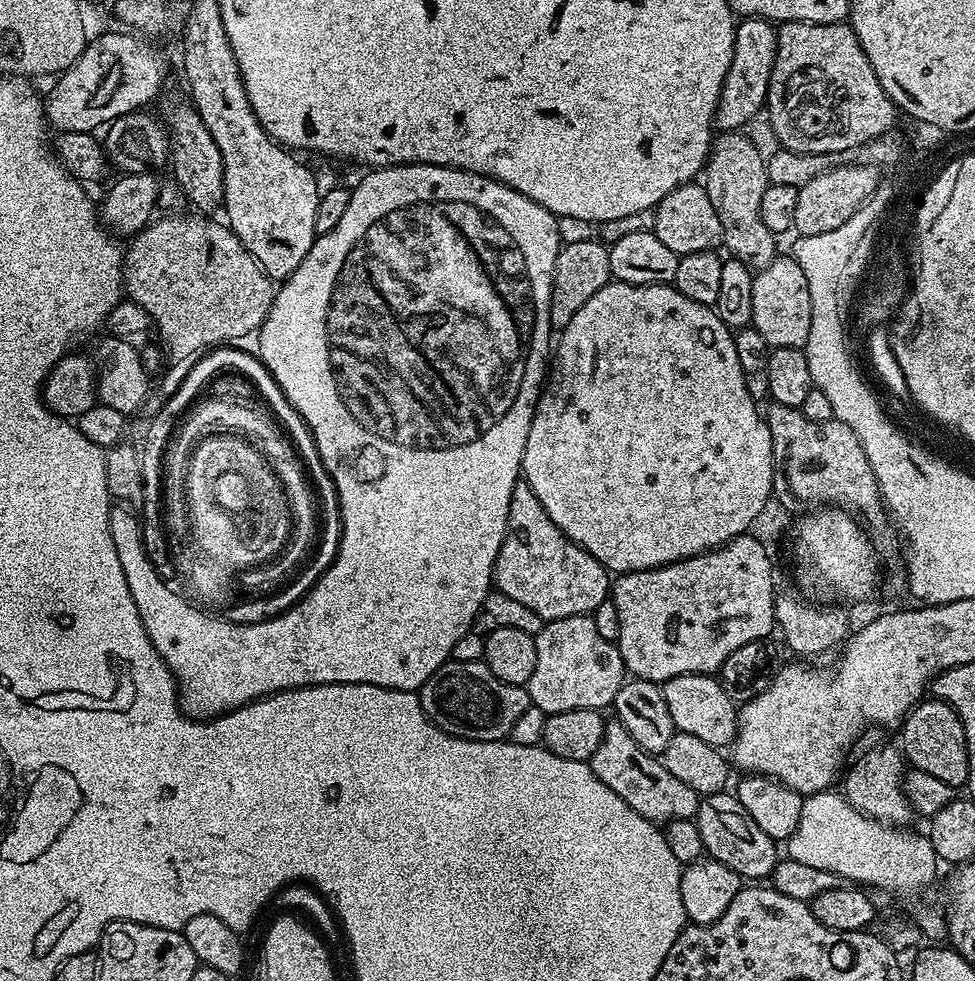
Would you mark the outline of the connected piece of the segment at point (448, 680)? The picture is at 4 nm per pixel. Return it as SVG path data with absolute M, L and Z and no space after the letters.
M448 659L442 667L434 670L434 674L430 674L430 678L426 678L418 695L422 710L434 726L467 740L503 740L511 737L514 722L518 722L530 706L527 687L494 678L494 674L490 674L490 670L479 660Z

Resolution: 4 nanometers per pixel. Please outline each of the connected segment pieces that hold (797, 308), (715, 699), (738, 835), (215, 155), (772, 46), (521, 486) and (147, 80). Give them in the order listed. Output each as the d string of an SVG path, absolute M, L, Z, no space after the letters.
M780 254L765 268L753 275L754 306L751 327L765 339L767 347L803 348L810 334L810 286L806 286L806 274L791 255Z
M678 674L660 684L662 698L666 698L666 707L670 709L670 718L674 718L676 731L694 734L701 742L724 750L736 738L737 701L722 690L719 679L712 674Z
M728 790L715 792L701 799L698 810L694 817L698 826L698 834L702 834L704 851L711 859L722 862L722 866L730 866L745 881L760 882L763 878L771 877L776 869L778 859L777 841L770 838L770 834L765 834L746 814L742 802Z
M191 103L176 104L168 112L168 120L166 119L166 129L170 137L170 169L174 175L175 183L180 185L185 196L193 205L197 204L197 209L208 210L204 208L219 209L224 202L224 163L222 162L222 154L218 150L218 145L214 142L214 138L210 138L210 130L206 130L206 126L202 122L202 118L196 113Z
M745 17L736 26L734 58L726 82L723 83L719 105L716 107L713 127L717 131L737 131L743 129L767 103L770 72L777 56L777 34L775 25L760 17Z
M517 482L514 486L508 515L508 533L498 550L492 578L495 591L515 598L522 602L522 606L530 606L530 610L534 610L534 614L541 616L545 622L589 615L595 612L598 606L602 606L602 602L610 596L608 569L596 561L581 544L574 543L562 530L558 530L558 526L554 526L546 510L542 510L538 494L534 494L534 490L530 490L530 486L523 482Z
M105 31L100 37L89 40L82 54L64 72L55 77L52 89L44 100L47 123L60 132L91 132L103 129L121 116L135 113L148 103L160 90L166 76L163 56L150 44L134 37L133 33Z

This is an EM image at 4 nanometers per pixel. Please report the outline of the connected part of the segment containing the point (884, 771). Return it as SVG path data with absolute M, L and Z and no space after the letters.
M872 744L856 761L854 760L855 759L847 765L846 771L843 773L842 785L844 784L844 788L842 787L842 795L844 795L863 816L869 816L889 826L911 825L908 823L914 819L914 813L912 811L912 804L908 801L904 793L906 761L901 749L899 747L891 748L888 744Z

